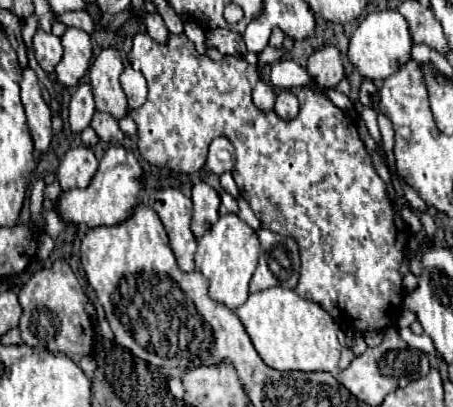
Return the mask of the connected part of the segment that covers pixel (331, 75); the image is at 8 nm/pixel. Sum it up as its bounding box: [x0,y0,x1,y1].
[307,45,345,89]

